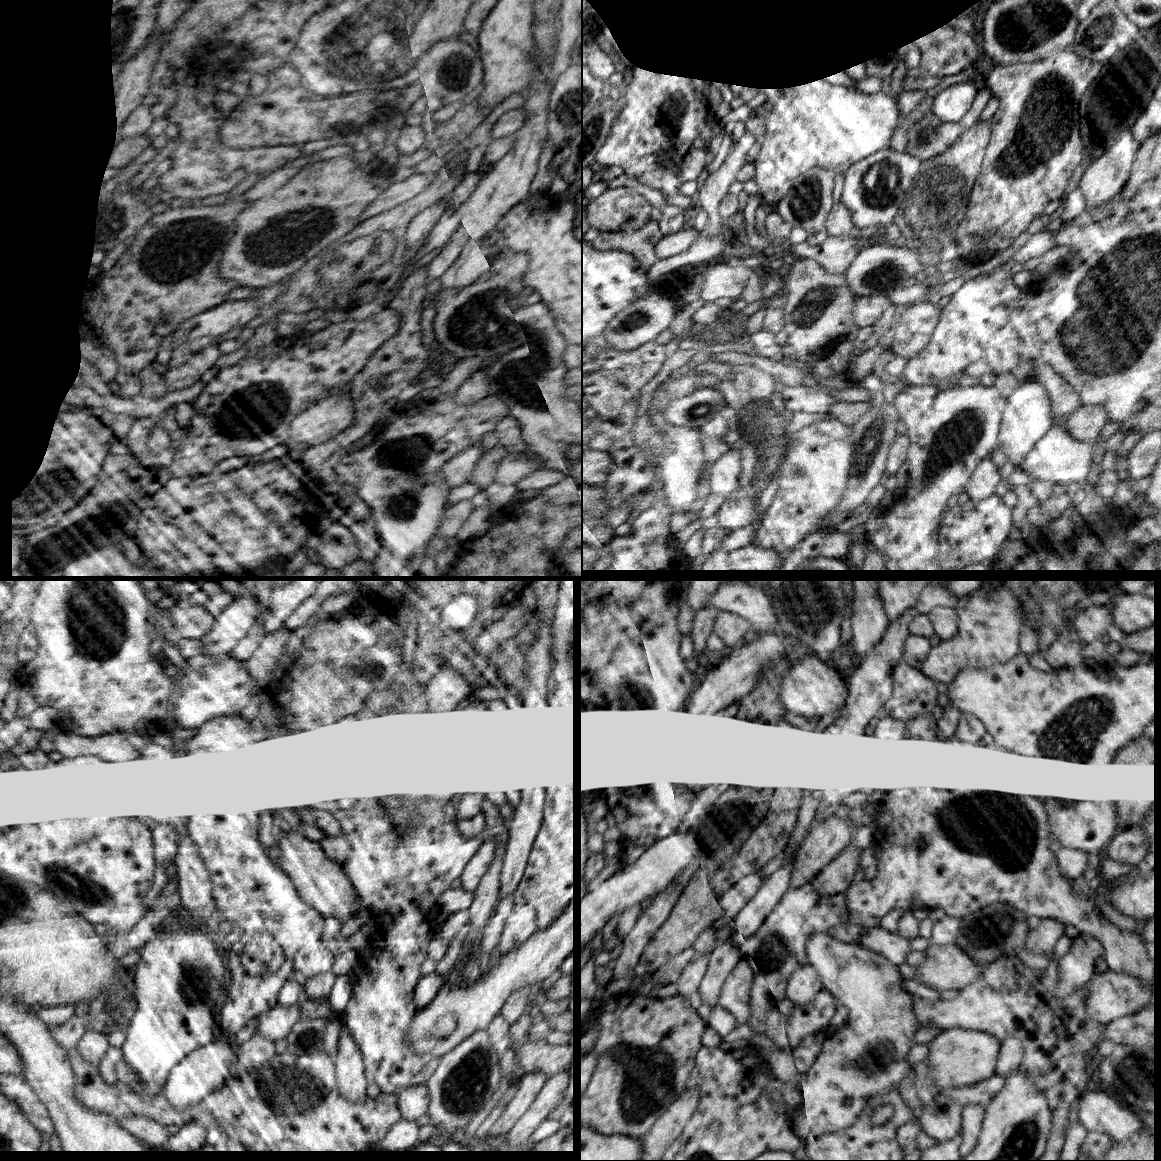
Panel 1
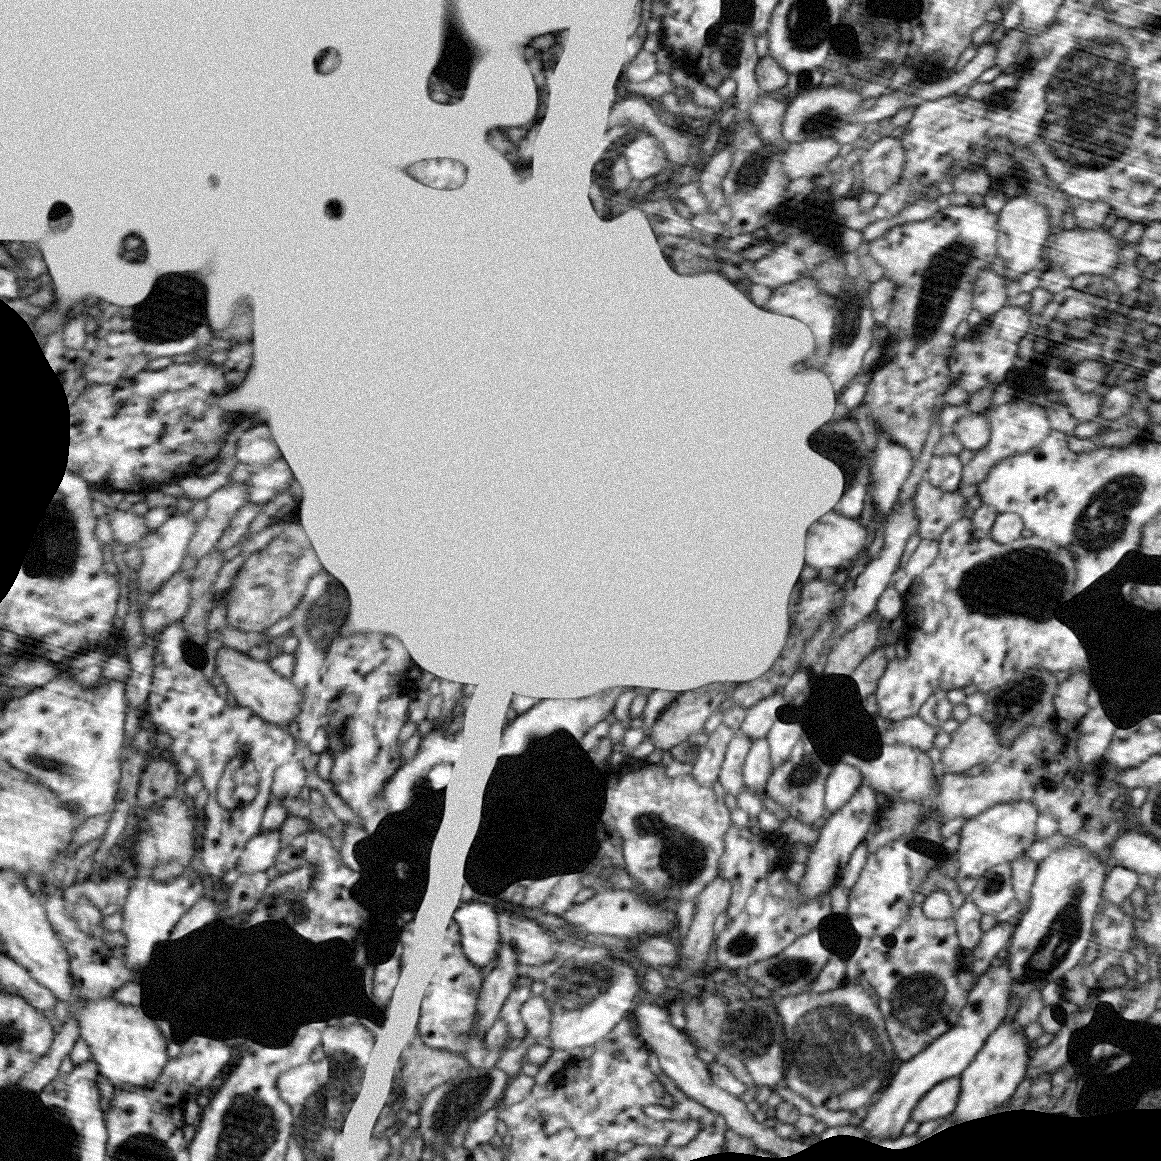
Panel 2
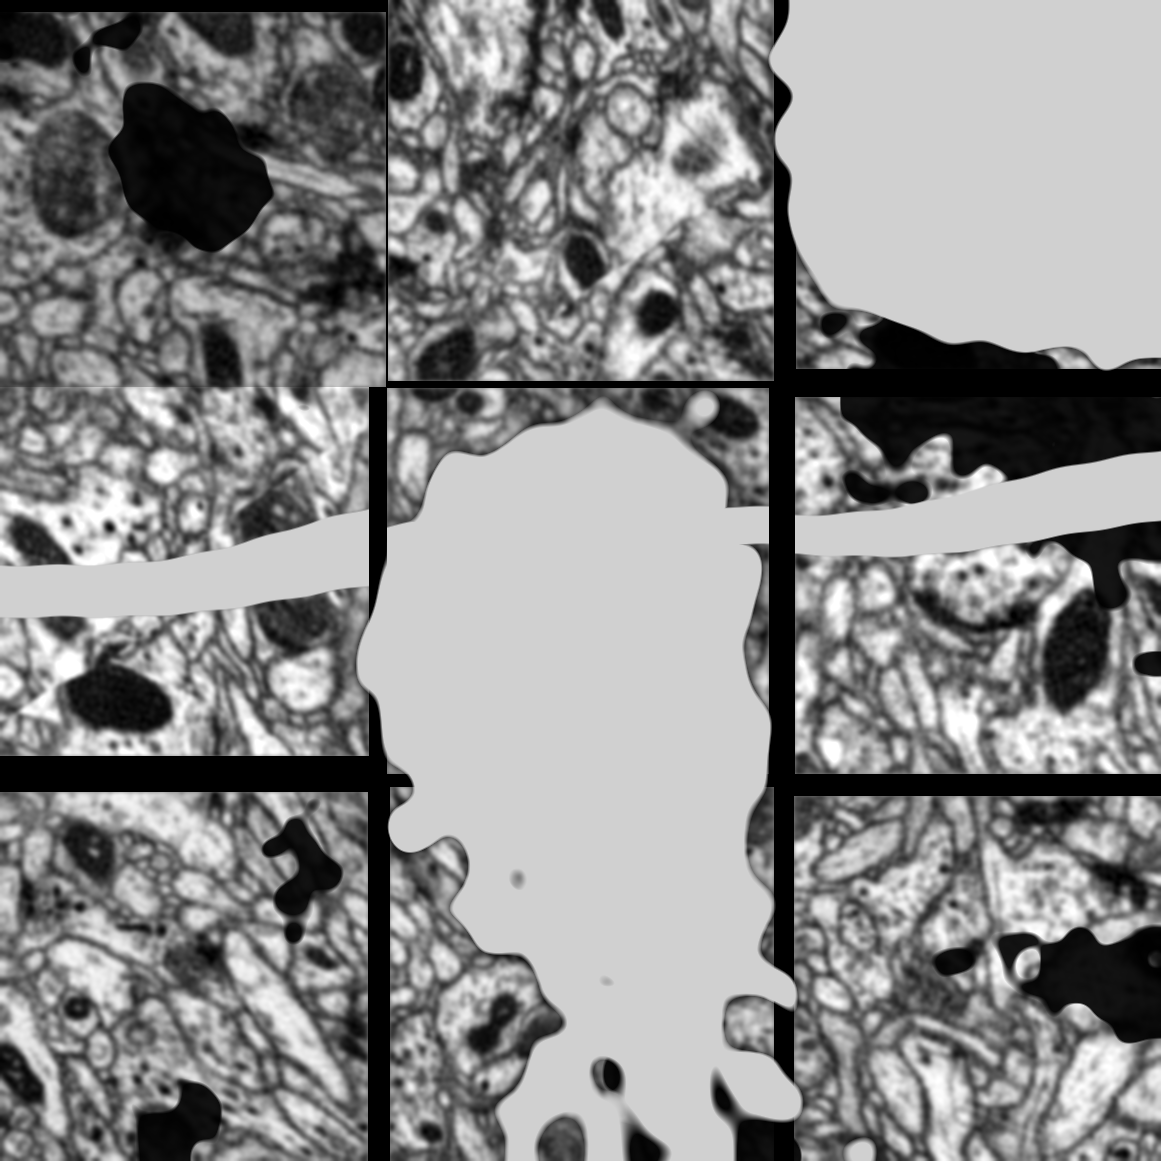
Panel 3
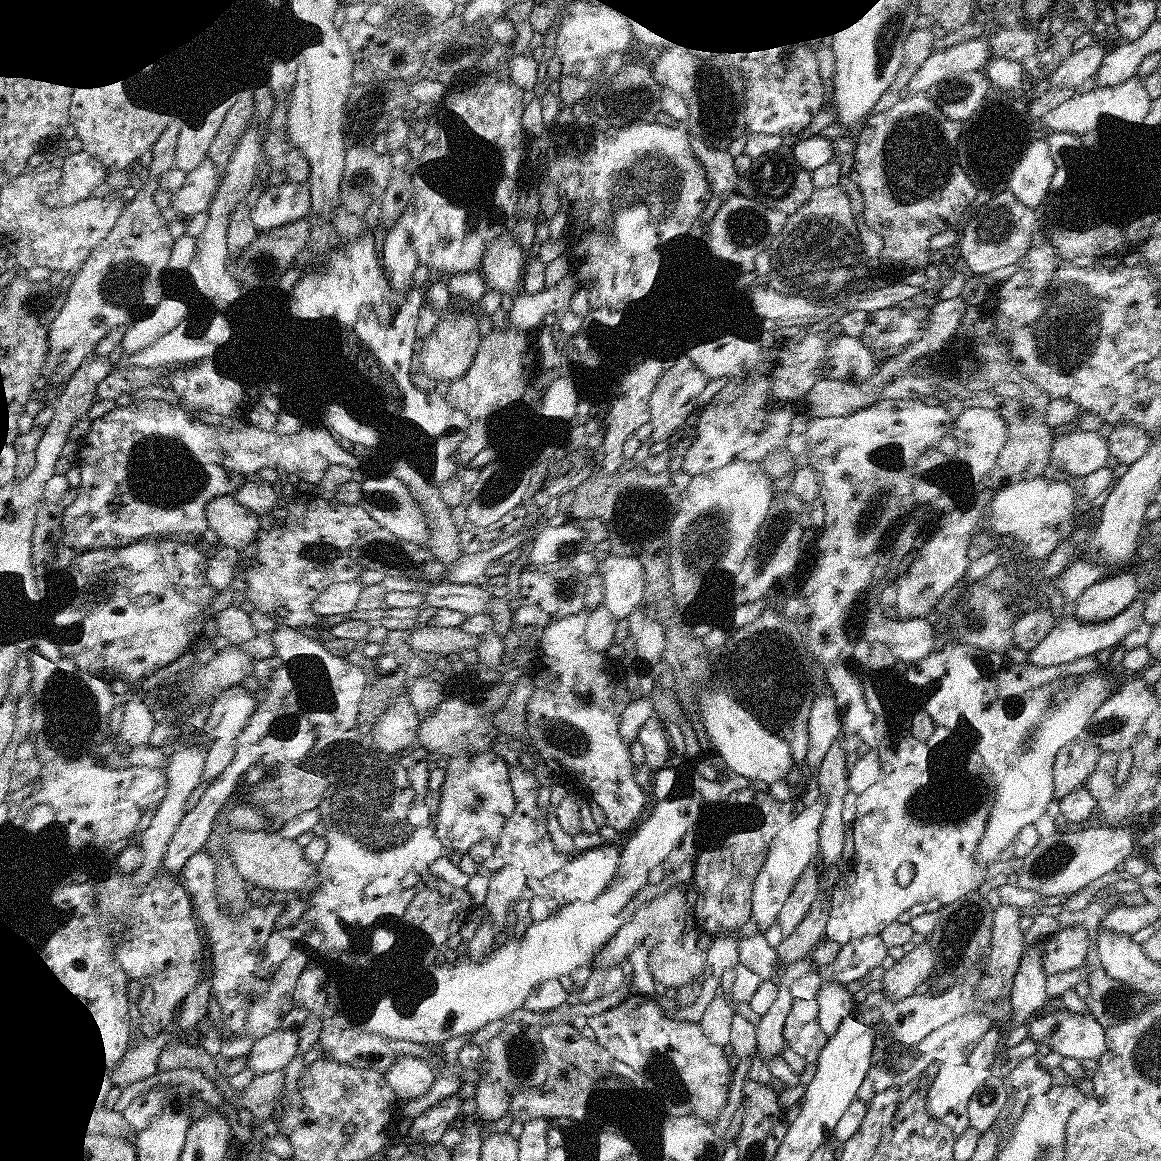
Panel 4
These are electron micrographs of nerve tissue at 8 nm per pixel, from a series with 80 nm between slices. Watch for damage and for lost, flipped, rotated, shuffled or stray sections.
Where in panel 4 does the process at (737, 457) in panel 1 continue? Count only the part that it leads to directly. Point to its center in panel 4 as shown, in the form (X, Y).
(625, 577)

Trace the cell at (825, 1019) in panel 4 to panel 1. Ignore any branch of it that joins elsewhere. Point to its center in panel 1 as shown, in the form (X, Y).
(806, 985)

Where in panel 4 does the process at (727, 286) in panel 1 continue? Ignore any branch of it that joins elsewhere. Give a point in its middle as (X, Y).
(559, 401)

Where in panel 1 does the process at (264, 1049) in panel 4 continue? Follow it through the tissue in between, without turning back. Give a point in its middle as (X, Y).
(279, 1024)

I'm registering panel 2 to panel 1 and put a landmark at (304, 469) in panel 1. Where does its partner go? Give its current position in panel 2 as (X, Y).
(227, 367)

